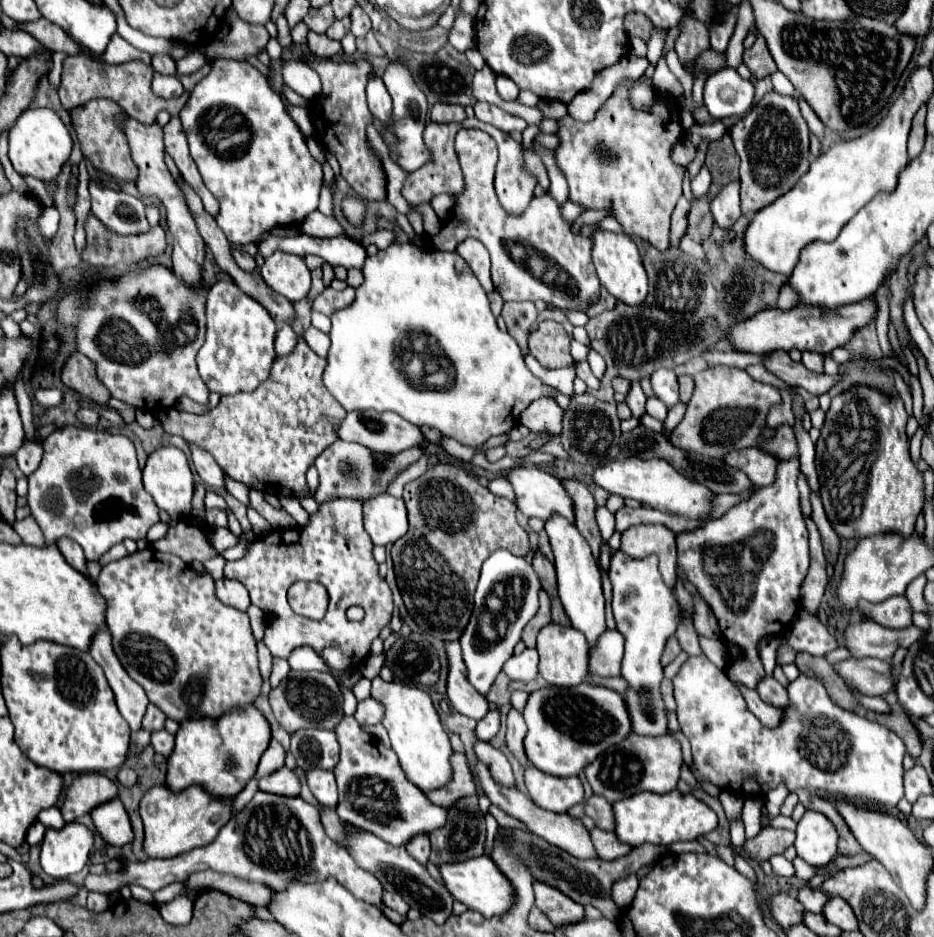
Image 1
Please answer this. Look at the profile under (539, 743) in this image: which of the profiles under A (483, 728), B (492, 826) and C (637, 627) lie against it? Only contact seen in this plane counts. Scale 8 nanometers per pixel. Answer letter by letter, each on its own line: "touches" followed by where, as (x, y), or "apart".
A: apart
B: apart
C: touches (628, 712)

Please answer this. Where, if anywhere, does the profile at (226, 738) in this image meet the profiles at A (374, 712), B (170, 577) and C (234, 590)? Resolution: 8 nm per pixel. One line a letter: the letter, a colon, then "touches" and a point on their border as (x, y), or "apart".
A: apart
B: touches (217, 716)
C: apart

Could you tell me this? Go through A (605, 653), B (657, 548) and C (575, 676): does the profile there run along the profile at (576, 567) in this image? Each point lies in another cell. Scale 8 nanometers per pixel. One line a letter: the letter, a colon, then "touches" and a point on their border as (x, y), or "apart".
A: touches (598, 637)
B: apart
C: touches (582, 634)

